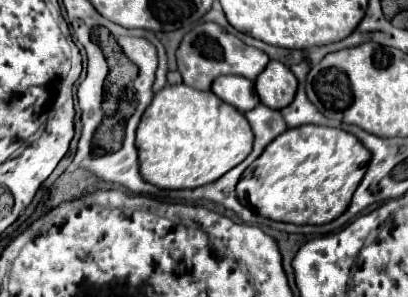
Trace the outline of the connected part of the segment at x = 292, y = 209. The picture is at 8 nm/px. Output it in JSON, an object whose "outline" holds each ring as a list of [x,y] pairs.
{"outline":[[[299,126],[277,136],[243,172],[237,196],[259,216],[291,224],[327,224],[339,218],[365,176],[371,152],[359,140],[329,126]]]}

